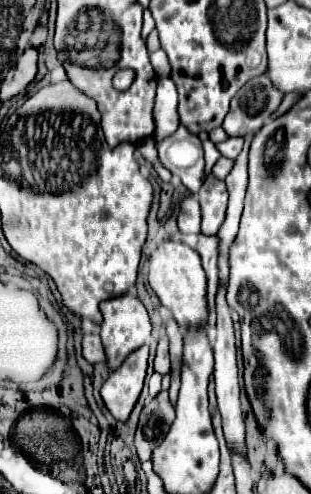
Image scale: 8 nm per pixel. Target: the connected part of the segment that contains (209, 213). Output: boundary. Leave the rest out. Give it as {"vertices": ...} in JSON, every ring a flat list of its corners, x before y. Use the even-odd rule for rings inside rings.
{"vertices":[[209,173,199,189,199,203,201,203,201,233,215,235,225,219,227,209,227,185,219,181,213,173]]}

